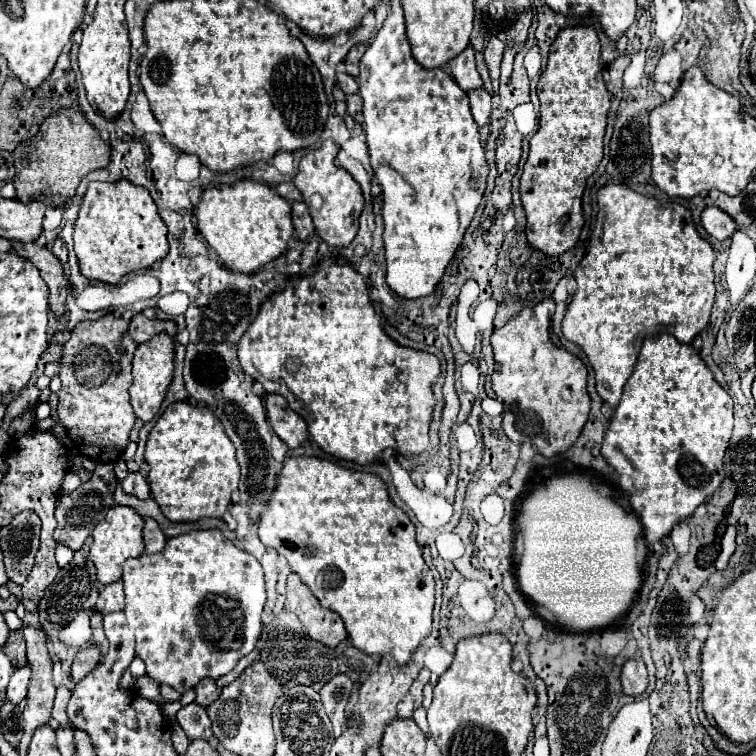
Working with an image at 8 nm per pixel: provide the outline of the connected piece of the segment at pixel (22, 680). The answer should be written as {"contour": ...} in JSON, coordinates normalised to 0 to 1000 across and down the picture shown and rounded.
{"contour":[[[32,881],[32,884],[24,884],[16,897],[13,897],[13,905],[11,905],[11,926],[16,931],[26,931],[34,918],[37,918],[37,902],[40,902],[40,884]]]}

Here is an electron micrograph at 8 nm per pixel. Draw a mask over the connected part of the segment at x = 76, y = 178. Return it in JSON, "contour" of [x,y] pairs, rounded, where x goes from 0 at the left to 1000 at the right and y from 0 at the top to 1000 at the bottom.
{"contour":[[[87,143],[74,153],[61,156],[53,175],[37,185],[34,193],[21,193],[16,206],[21,220],[21,262],[32,270],[50,265],[66,275],[79,275],[101,257],[106,238],[116,228],[146,217],[146,193],[132,183],[130,172],[116,164],[103,143]]]}

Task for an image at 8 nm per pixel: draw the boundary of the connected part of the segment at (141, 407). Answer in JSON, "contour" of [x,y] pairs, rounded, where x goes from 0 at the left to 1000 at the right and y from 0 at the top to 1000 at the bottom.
{"contour":[[[206,442],[196,452],[183,455],[175,479],[175,497],[177,505],[172,511],[172,534],[180,553],[185,553],[188,558],[198,558],[209,545],[230,497],[230,452],[222,442]]]}

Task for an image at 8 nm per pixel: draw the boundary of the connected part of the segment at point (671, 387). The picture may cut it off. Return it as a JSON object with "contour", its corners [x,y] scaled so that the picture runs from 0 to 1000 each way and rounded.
{"contour":[[[884,439],[857,442],[852,447],[839,492],[802,566],[794,601],[820,627],[820,648],[831,656],[844,680],[857,720],[886,706],[892,693],[915,683],[921,669],[934,664],[934,659],[952,646],[958,635],[958,598],[971,566],[968,540],[971,532],[966,521],[944,503],[942,492],[913,455],[899,455]]]}

